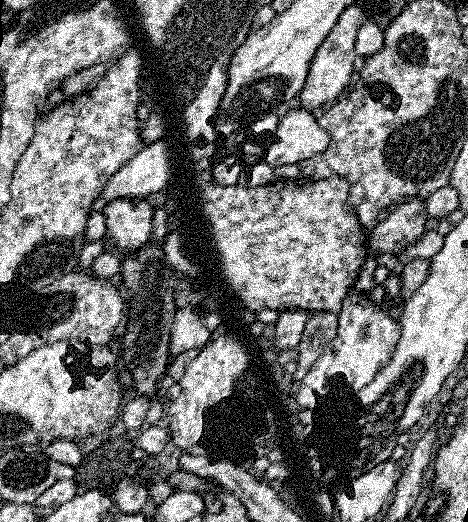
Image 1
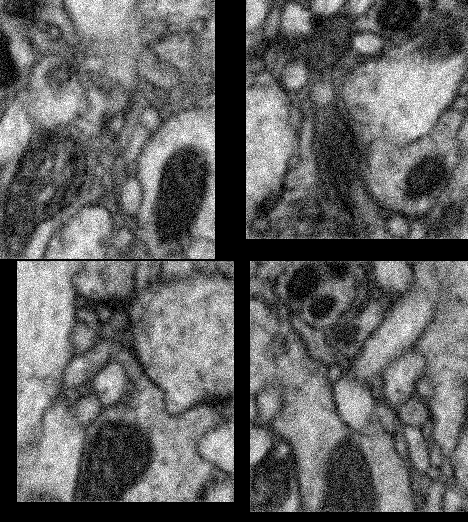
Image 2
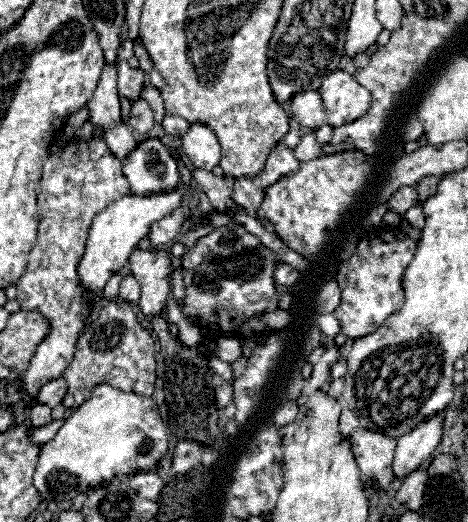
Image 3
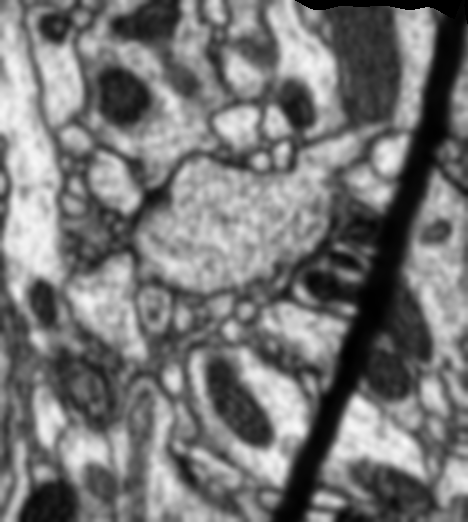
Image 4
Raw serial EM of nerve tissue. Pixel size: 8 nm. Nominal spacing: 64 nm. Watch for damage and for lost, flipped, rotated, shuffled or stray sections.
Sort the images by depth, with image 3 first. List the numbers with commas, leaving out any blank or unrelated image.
3, 2, 1, 4

